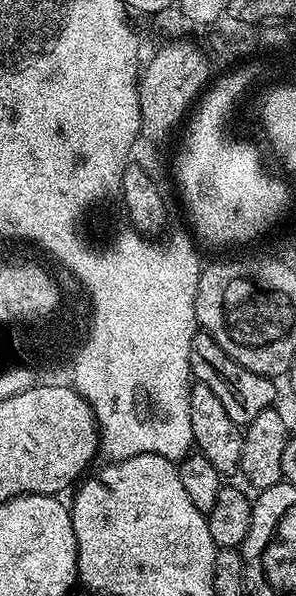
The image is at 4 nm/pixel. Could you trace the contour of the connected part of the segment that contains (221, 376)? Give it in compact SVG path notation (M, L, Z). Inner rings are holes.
M205 332L195 333L190 345L190 372L197 381L208 384L216 396L220 396L220 404L224 404L224 412L232 416L232 420L245 424L256 420L260 412L271 409L274 402L275 379L266 378L263 374L244 368L226 351L225 345L213 335Z

